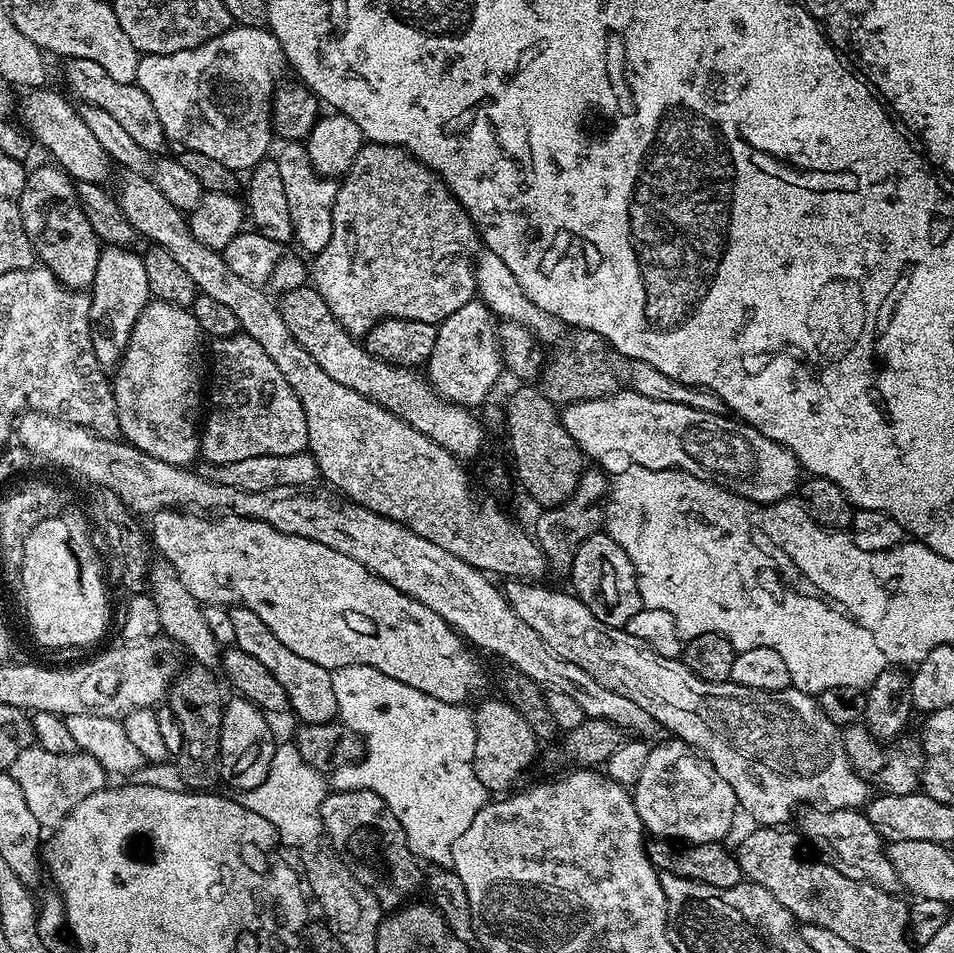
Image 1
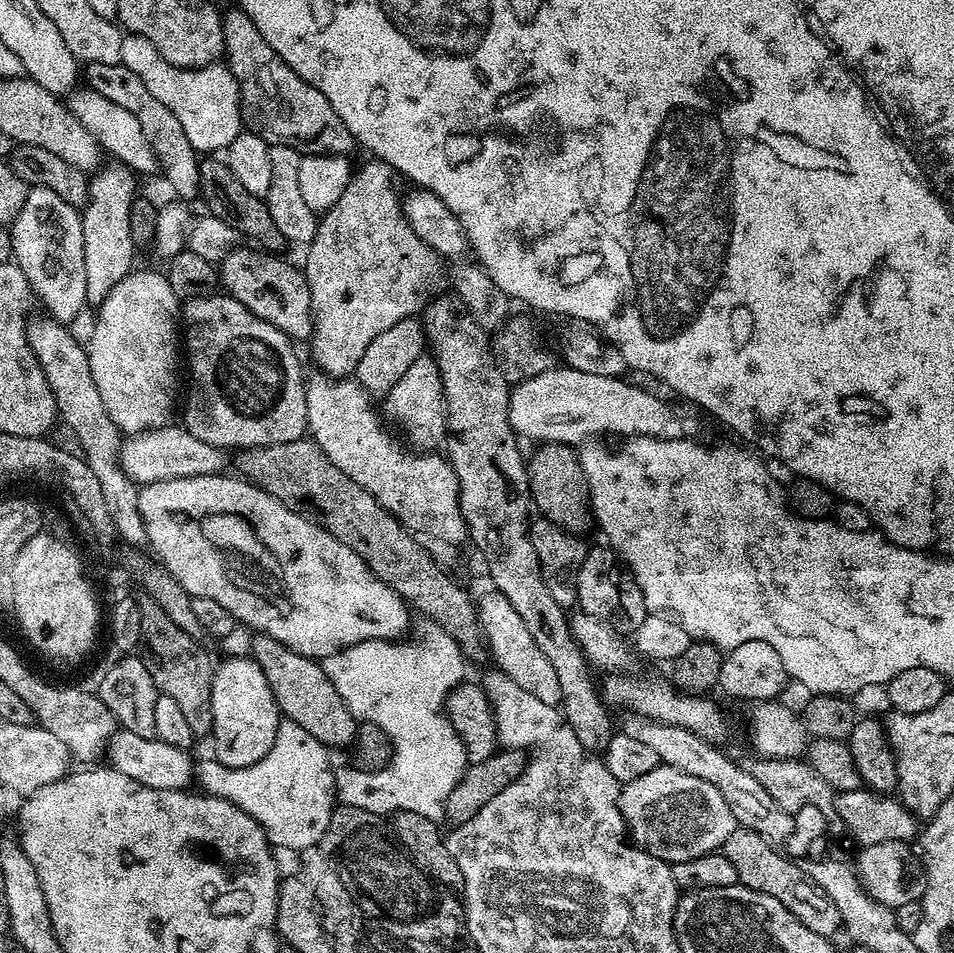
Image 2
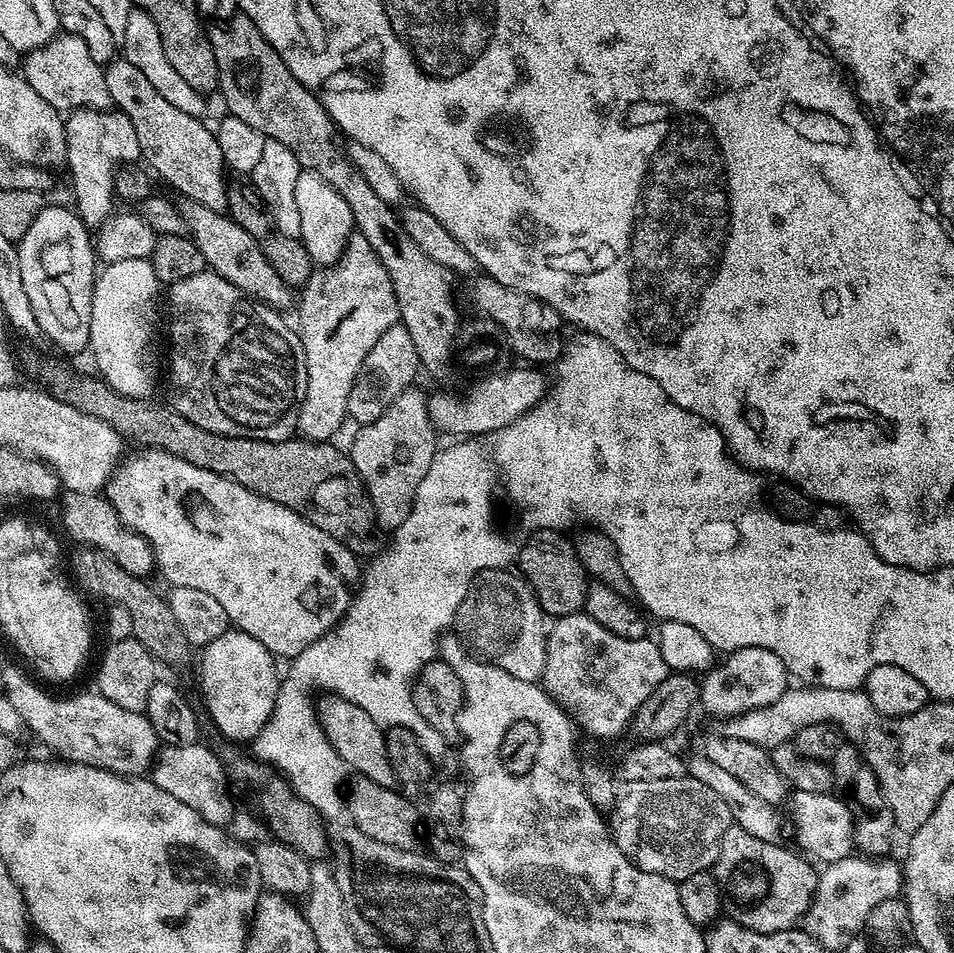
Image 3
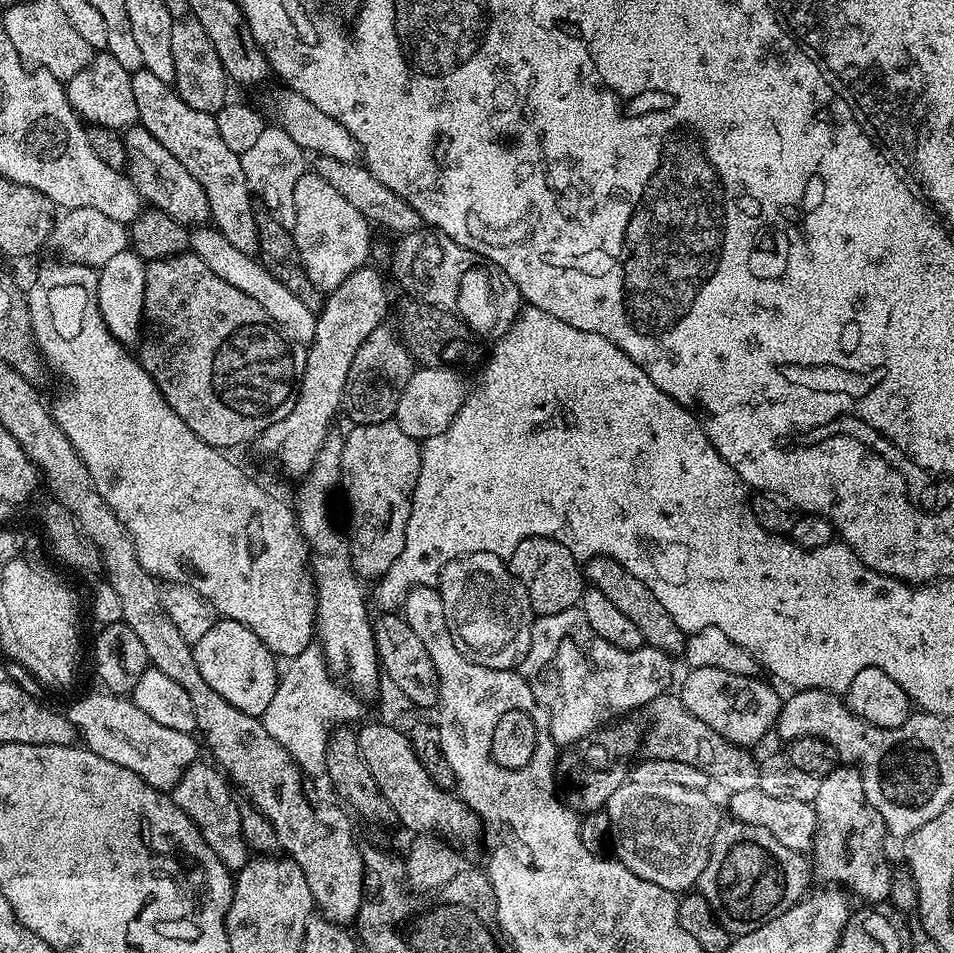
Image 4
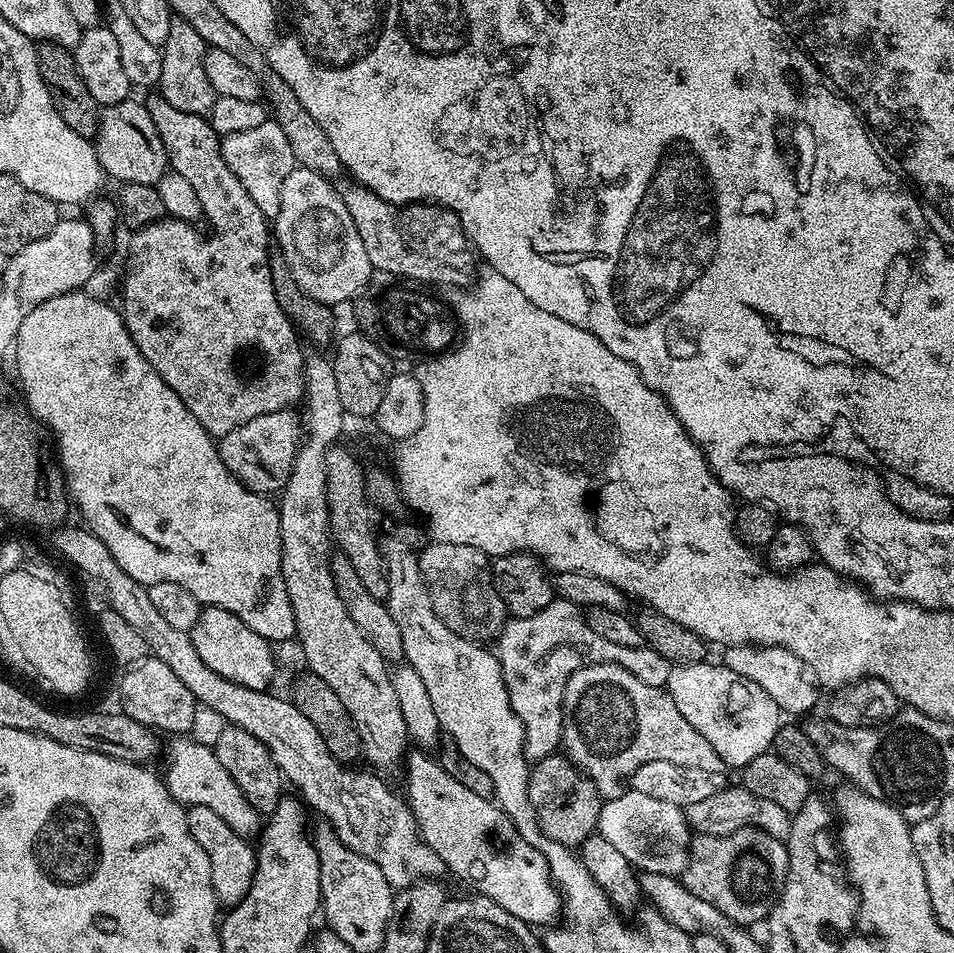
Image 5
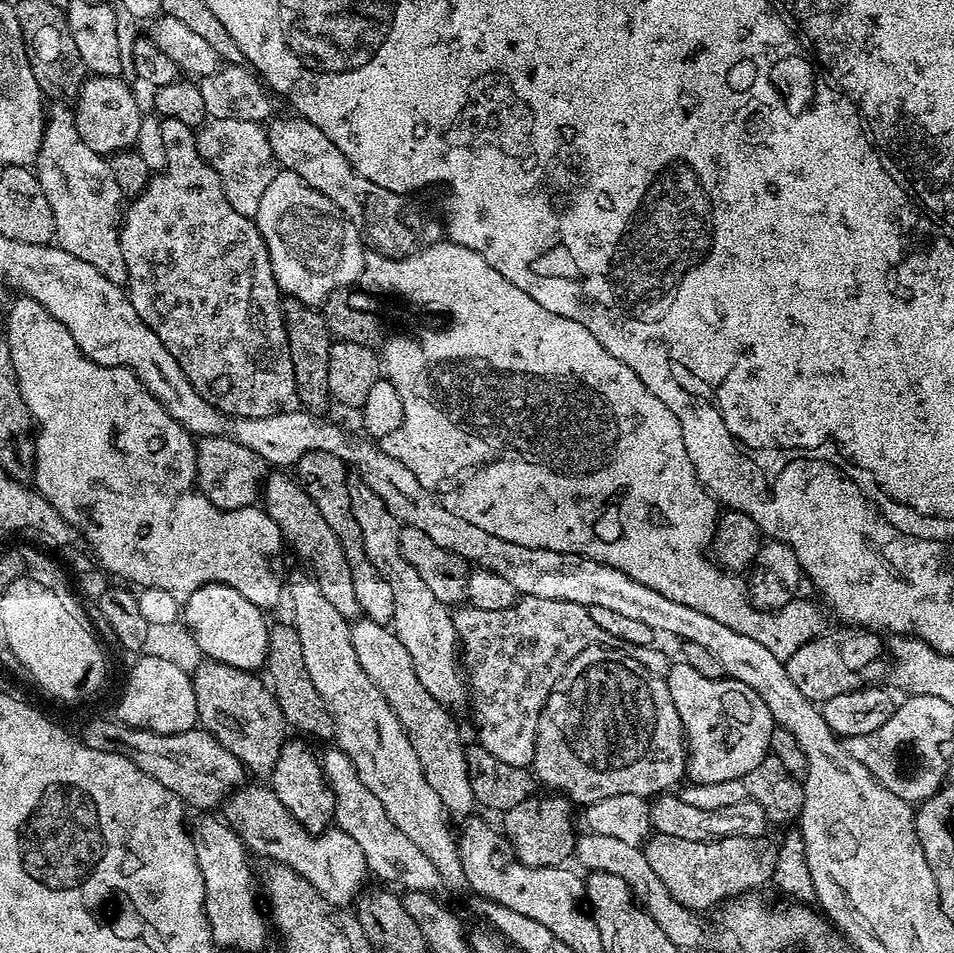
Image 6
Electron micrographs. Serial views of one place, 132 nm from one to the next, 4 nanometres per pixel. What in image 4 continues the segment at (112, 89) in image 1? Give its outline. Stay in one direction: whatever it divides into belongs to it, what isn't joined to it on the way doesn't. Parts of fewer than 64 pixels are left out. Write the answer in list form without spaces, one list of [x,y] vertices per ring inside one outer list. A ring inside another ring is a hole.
[[[145,68],[132,73],[132,85],[134,102],[138,102],[138,123],[150,130],[150,134],[154,134],[154,138],[158,138],[158,142],[162,142],[162,146],[166,146],[166,150],[170,150],[170,154],[174,154],[174,158],[190,170],[202,190],[206,190],[212,211],[211,223],[231,244],[238,246],[238,250],[247,252],[258,249],[257,211],[252,208],[254,197],[248,191],[240,153],[230,150],[230,146],[222,142],[215,115],[186,106],[186,102],[176,95],[172,84],[162,82],[162,78],[150,74],[150,70]]]

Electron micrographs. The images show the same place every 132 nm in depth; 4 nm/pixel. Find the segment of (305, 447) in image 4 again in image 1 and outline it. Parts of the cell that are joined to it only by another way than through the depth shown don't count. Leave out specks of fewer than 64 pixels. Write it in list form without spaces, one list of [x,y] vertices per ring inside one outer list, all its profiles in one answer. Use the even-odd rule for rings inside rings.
[[[365,142],[358,150],[358,154],[352,159],[352,165],[344,173],[336,189],[336,201],[334,202],[334,214],[332,215],[332,225],[330,226],[330,242],[326,242],[324,249],[315,253],[314,259],[310,264],[310,284],[315,288],[318,294],[322,294],[322,302],[338,318],[348,333],[357,338],[363,338],[379,320],[387,320],[389,316],[397,316],[403,320],[417,320],[427,324],[440,325],[454,310],[466,306],[477,295],[476,290],[476,265],[474,263],[473,249],[468,249],[464,244],[477,243],[478,233],[476,225],[466,214],[464,207],[454,198],[454,194],[446,186],[446,182],[436,172],[426,167],[426,165],[417,160],[416,157],[405,150],[393,144],[373,144]]]

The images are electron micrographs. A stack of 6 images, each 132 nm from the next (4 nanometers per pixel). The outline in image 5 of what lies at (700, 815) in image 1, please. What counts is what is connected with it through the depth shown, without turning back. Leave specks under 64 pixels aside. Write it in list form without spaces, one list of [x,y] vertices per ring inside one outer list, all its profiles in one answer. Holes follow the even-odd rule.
[[[626,790],[618,798],[613,800],[604,800],[600,806],[600,826],[598,829],[598,835],[602,838],[606,838],[606,842],[612,843],[614,847],[626,857],[626,862],[630,862],[633,868],[639,870],[641,873],[649,872],[650,874],[664,874],[666,876],[679,877],[686,870],[688,865],[688,846],[692,842],[693,833],[688,826],[688,817],[685,809],[674,806],[674,802],[662,802],[659,798],[650,798],[650,794],[638,794],[631,790]]]

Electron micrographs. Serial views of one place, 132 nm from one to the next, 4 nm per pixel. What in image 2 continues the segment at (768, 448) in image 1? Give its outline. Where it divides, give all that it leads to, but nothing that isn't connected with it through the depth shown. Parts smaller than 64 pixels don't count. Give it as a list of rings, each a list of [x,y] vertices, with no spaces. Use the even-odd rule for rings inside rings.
[[[554,366],[515,385],[508,394],[508,421],[517,437],[546,444],[583,445],[603,432],[618,432],[622,438],[658,436],[688,438],[696,420],[675,412],[652,392],[627,384],[627,379],[602,374],[582,374],[567,366]]]

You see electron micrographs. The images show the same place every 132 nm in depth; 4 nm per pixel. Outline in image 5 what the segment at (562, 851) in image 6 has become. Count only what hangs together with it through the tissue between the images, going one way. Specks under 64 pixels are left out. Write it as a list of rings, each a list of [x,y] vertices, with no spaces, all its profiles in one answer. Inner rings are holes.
[[[553,754],[537,760],[528,773],[528,797],[536,811],[536,822],[544,834],[554,842],[573,850],[590,838],[600,826],[602,797],[588,776],[575,768],[563,754]]]

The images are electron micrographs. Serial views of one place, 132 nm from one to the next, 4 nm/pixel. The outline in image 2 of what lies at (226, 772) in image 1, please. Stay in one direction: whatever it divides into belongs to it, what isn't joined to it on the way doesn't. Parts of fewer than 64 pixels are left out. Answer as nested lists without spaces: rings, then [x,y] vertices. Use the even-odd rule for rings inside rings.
[[[251,655],[232,656],[215,665],[210,690],[212,730],[210,741],[216,747],[214,759],[227,768],[254,766],[274,746],[278,726],[282,719],[278,702],[274,702],[274,690],[262,674],[262,666]]]

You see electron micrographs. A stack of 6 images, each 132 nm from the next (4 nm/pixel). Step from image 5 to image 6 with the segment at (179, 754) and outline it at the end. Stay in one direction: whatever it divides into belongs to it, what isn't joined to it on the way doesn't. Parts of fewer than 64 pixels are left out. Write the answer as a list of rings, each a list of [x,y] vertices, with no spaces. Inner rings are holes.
[[[241,786],[224,801],[223,819],[235,830],[249,853],[269,856],[269,861],[287,864],[299,876],[304,876],[330,903],[348,906],[361,895],[364,879],[369,879],[368,863],[358,842],[342,829],[329,826],[325,832],[311,833],[278,802],[271,787],[248,788]]]

